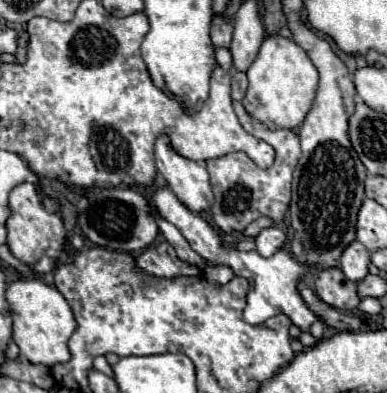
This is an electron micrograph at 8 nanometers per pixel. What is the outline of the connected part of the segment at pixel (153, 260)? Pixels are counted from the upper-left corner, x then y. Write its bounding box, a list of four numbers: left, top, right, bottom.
[136,243,202,277]

